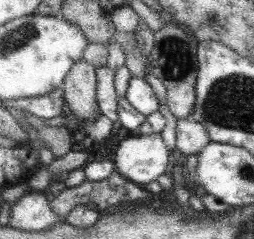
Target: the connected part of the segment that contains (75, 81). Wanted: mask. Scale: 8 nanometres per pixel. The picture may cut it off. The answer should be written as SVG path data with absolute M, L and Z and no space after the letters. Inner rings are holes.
M82 59L73 65L62 85L65 106L79 121L93 121L99 117L97 103L97 75L92 64Z

